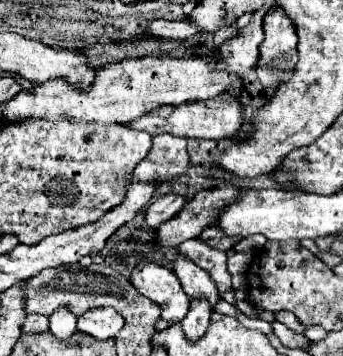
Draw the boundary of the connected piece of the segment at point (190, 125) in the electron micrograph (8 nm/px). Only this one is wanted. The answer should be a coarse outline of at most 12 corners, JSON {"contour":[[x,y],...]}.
{"contour":[[240,98],[162,106],[128,124],[152,136],[222,140],[242,126]]}

